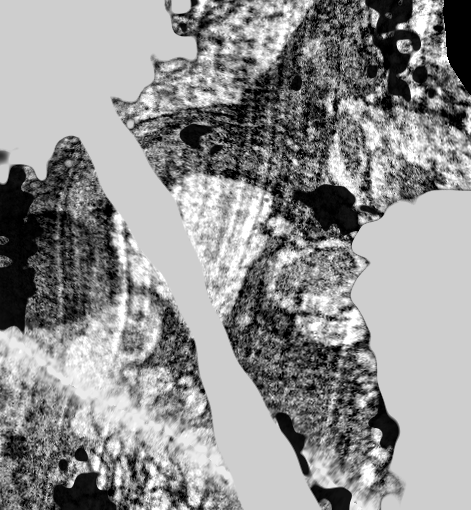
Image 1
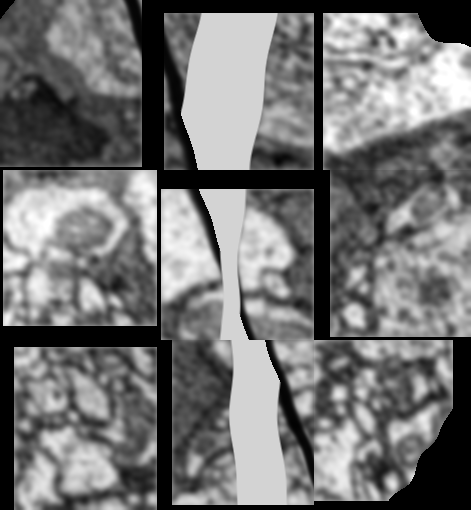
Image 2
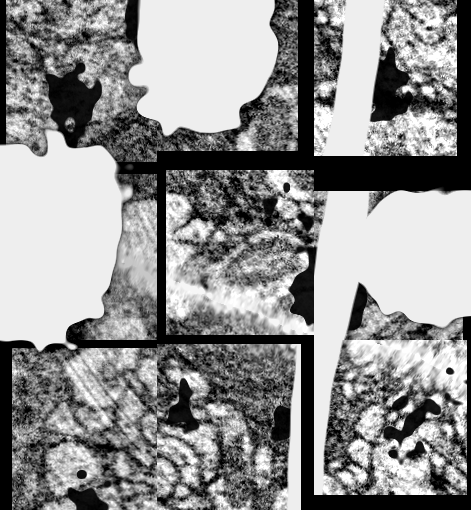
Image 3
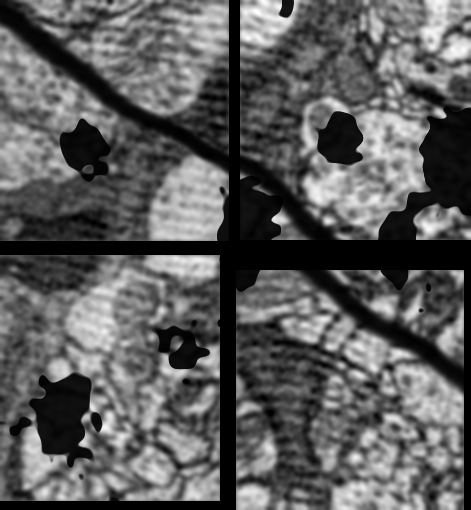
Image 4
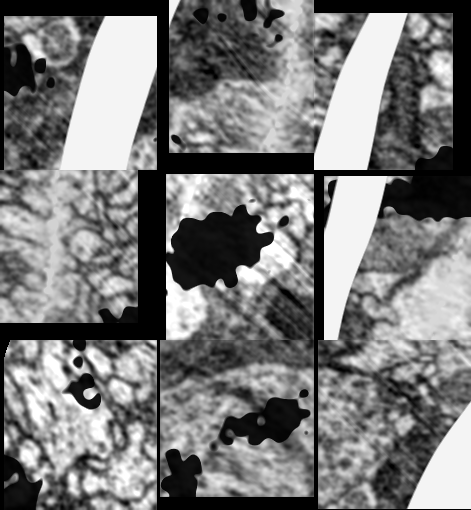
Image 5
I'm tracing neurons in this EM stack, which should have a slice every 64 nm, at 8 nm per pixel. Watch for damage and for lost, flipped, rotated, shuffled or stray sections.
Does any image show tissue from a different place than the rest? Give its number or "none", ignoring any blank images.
none

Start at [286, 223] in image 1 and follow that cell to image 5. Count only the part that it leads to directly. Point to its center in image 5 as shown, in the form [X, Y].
[375, 310]

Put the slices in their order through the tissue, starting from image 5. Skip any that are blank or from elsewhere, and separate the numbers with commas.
5, 4, 2, 1, 3

